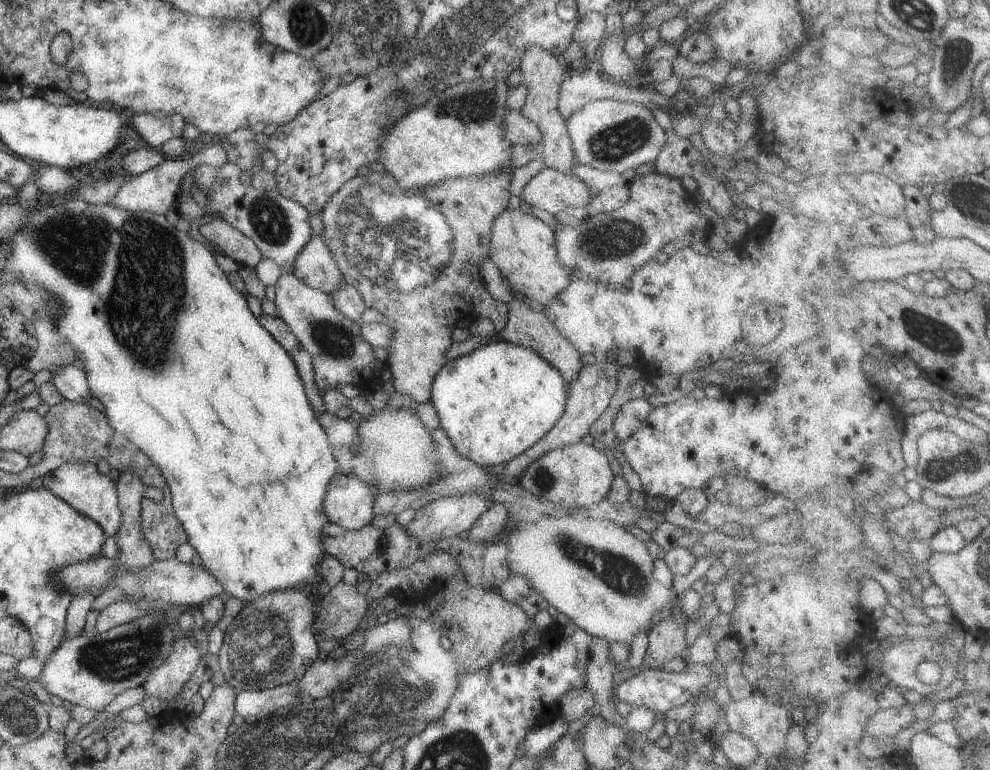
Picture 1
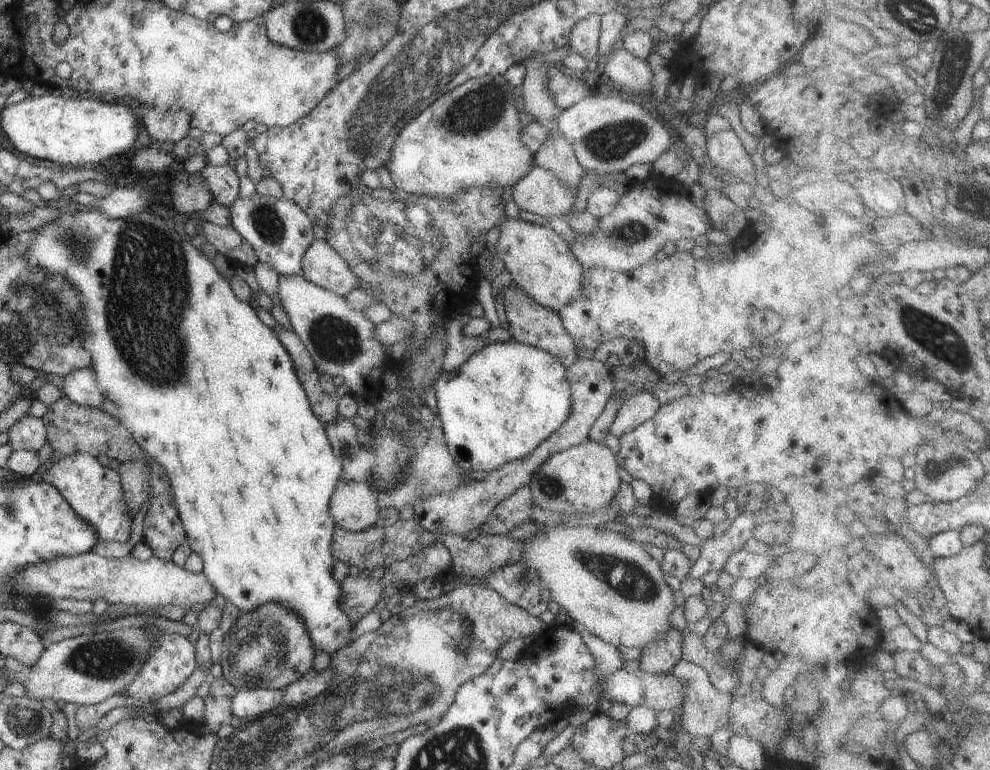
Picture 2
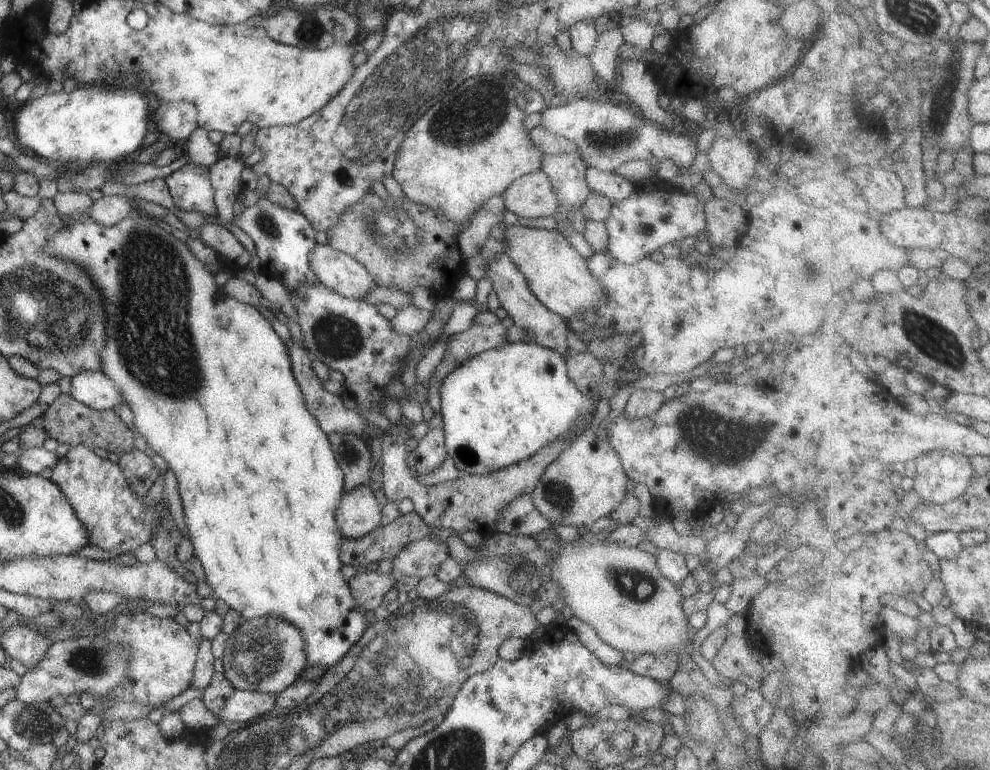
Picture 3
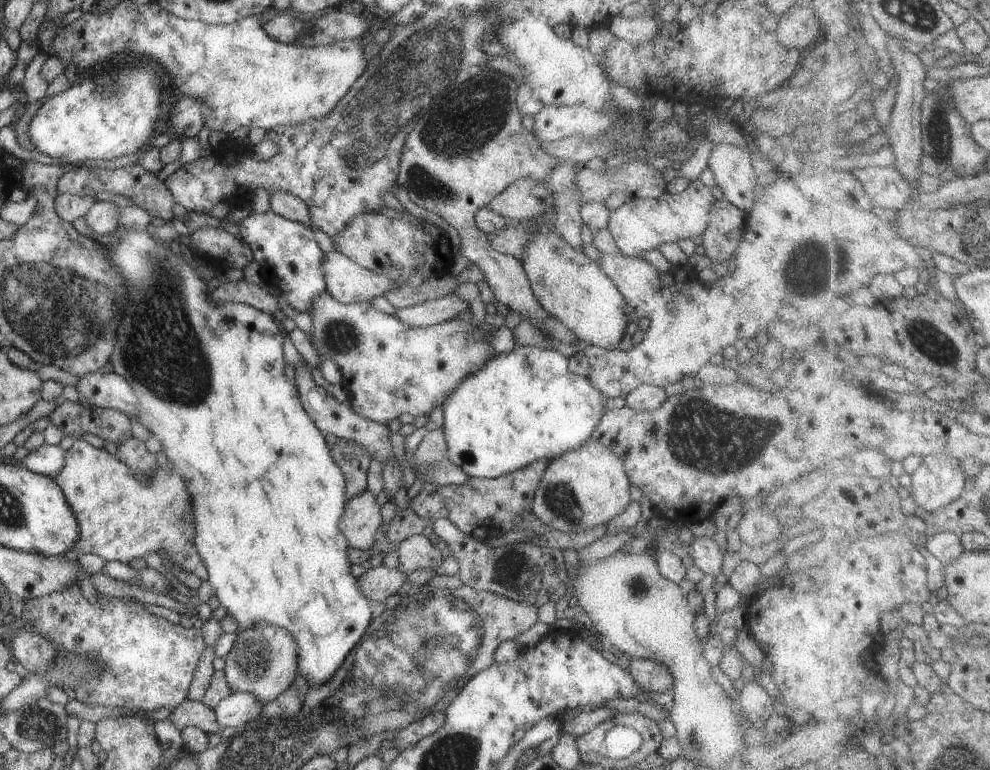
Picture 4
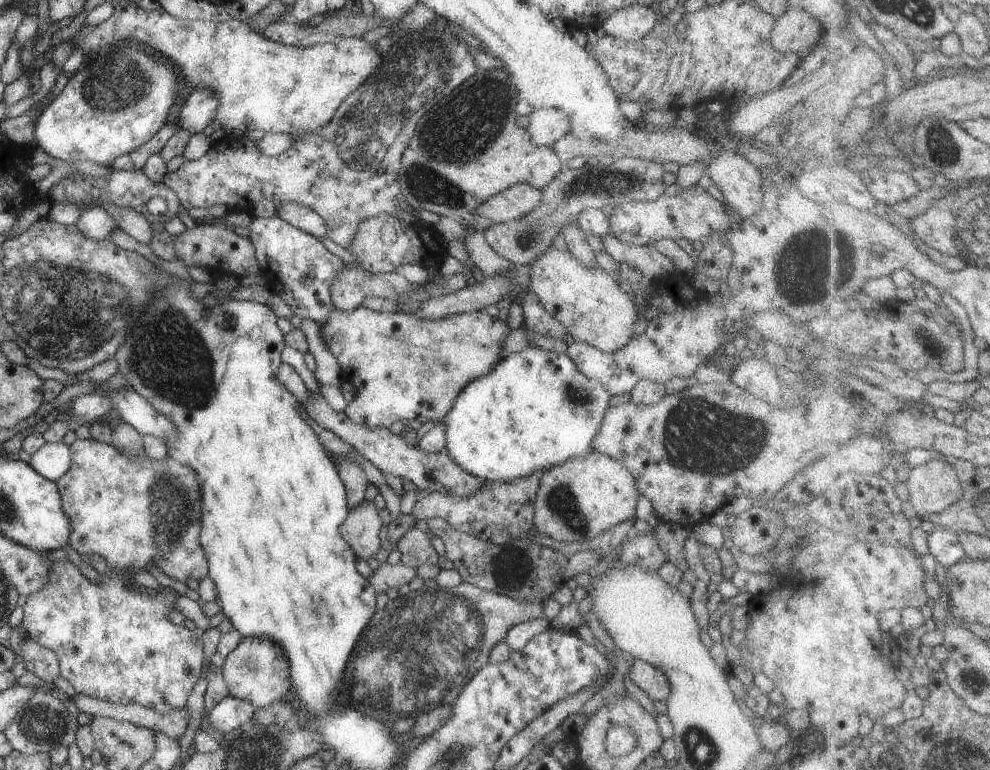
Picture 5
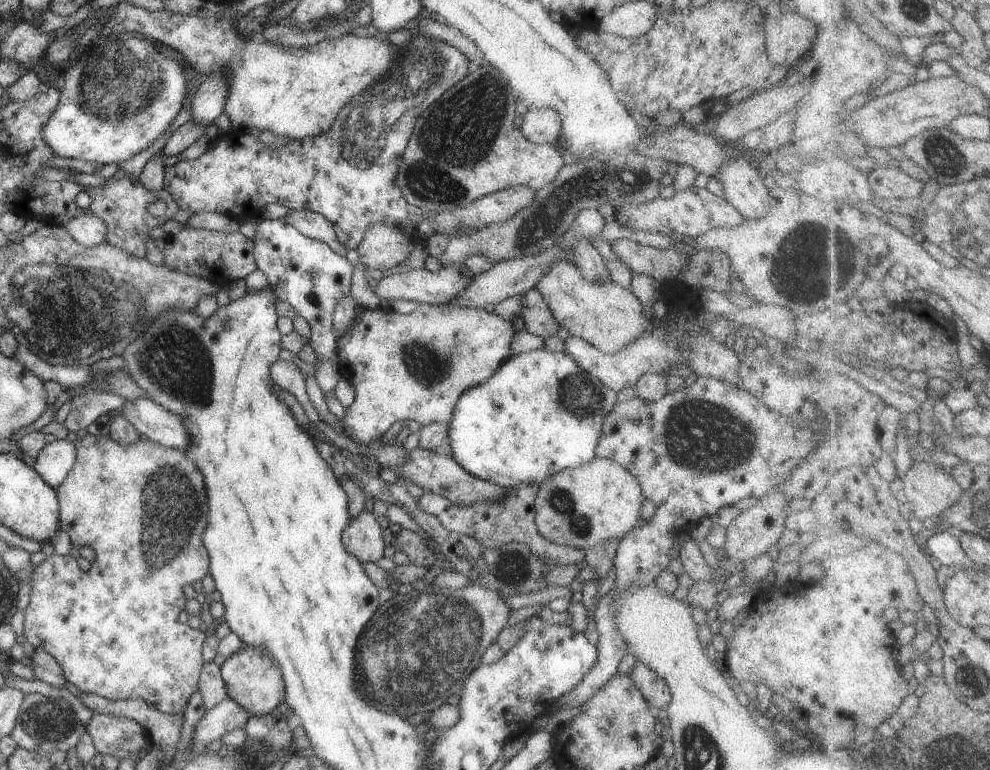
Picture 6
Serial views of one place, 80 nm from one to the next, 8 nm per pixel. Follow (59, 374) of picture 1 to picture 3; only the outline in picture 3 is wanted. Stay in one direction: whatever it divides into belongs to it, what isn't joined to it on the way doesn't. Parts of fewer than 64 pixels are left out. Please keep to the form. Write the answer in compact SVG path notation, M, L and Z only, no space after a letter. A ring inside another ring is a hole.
M88 370L72 378L70 395L89 408L102 411L126 404L118 386L101 371Z

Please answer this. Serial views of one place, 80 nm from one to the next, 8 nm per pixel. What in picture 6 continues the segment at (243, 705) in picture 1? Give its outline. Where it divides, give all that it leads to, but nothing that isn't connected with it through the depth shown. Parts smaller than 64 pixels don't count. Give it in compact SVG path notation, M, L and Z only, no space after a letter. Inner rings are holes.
M227 696L199 720L192 742L192 754L206 752L205 746L220 739L225 732L245 728L250 717L246 709Z

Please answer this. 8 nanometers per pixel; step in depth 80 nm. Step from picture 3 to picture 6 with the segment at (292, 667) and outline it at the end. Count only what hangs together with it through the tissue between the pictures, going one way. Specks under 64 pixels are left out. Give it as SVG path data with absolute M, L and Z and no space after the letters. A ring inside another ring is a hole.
M242 645L221 665L221 675L227 688L228 698L234 700L252 715L265 715L283 702L283 676L279 664L261 648Z

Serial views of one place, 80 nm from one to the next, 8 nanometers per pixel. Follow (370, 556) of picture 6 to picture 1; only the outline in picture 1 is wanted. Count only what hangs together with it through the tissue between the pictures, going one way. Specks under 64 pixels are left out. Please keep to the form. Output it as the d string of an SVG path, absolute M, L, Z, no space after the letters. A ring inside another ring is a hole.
M334 473L323 498L326 516L347 531L370 525L375 516L372 489L354 475Z

